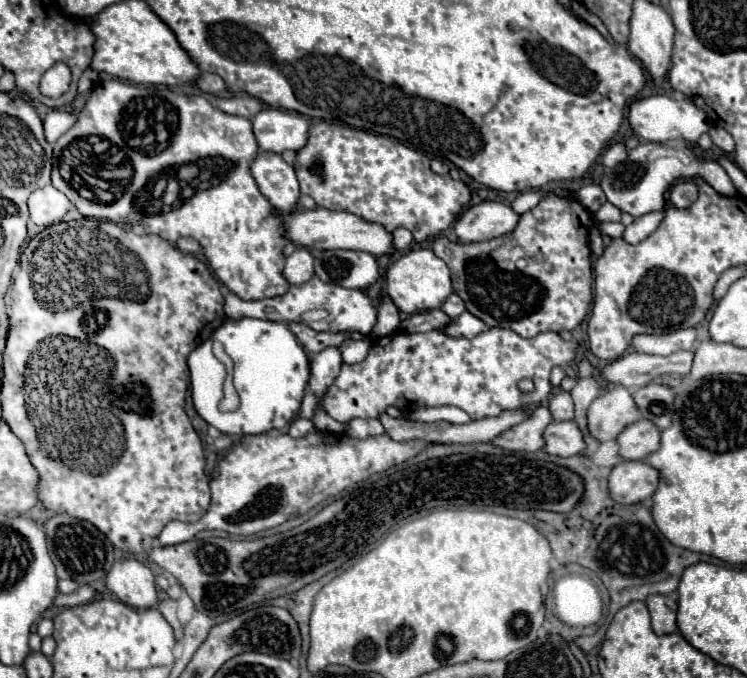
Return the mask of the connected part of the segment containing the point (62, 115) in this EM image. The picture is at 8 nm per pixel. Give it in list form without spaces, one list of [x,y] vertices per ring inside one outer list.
[[[50,110],[44,116],[44,136],[46,142],[54,144],[64,132],[68,132],[68,128],[72,128],[72,124],[76,122],[76,116],[64,110]]]

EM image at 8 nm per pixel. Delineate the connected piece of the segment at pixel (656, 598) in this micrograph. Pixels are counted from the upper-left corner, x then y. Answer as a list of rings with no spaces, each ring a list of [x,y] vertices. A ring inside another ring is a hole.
[[[654,594],[654,596],[648,596],[646,604],[648,604],[650,616],[652,616],[652,628],[658,636],[678,632],[678,626],[676,626],[678,604],[676,604],[676,600],[672,602],[668,596]]]

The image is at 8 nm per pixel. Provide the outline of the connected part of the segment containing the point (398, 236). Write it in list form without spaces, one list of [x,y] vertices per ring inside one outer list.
[[[396,228],[394,230],[394,244],[396,244],[396,252],[402,252],[410,246],[412,242],[412,232],[408,232],[406,228]]]

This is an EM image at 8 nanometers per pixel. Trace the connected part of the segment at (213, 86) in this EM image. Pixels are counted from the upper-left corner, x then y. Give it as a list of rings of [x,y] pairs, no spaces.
[[[208,72],[202,74],[202,76],[196,80],[196,84],[198,84],[200,90],[212,92],[212,94],[220,94],[220,92],[226,88],[224,80],[222,80],[218,74],[208,74]]]

